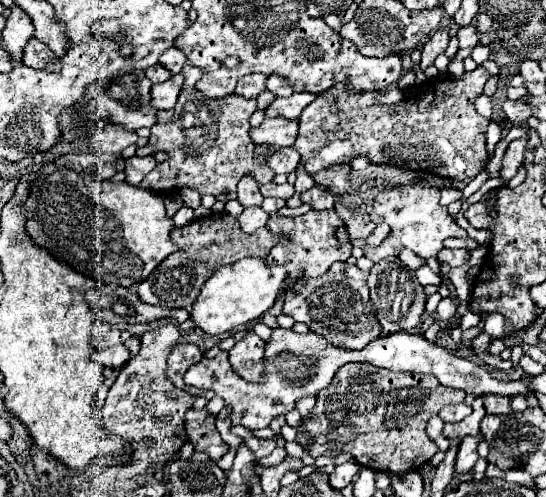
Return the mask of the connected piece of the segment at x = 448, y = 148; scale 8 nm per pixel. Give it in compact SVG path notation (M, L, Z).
M478 66L474 72L464 72L460 78L438 74L420 84L418 88L408 88L404 92L404 100L392 106L378 104L378 92L354 92L354 96L348 98L348 94L352 92L346 90L346 84L336 84L328 92L320 94L308 108L304 108L298 120L300 132L294 142L294 148L300 152L302 164L306 166L308 174L314 174L334 164L348 164L352 158L358 156L366 156L372 164L390 164L414 172L426 170L452 180L474 178L484 170L488 162L484 134L490 120L482 118L474 108L474 100L484 94L484 84L488 82L488 78L490 74L482 66Z

